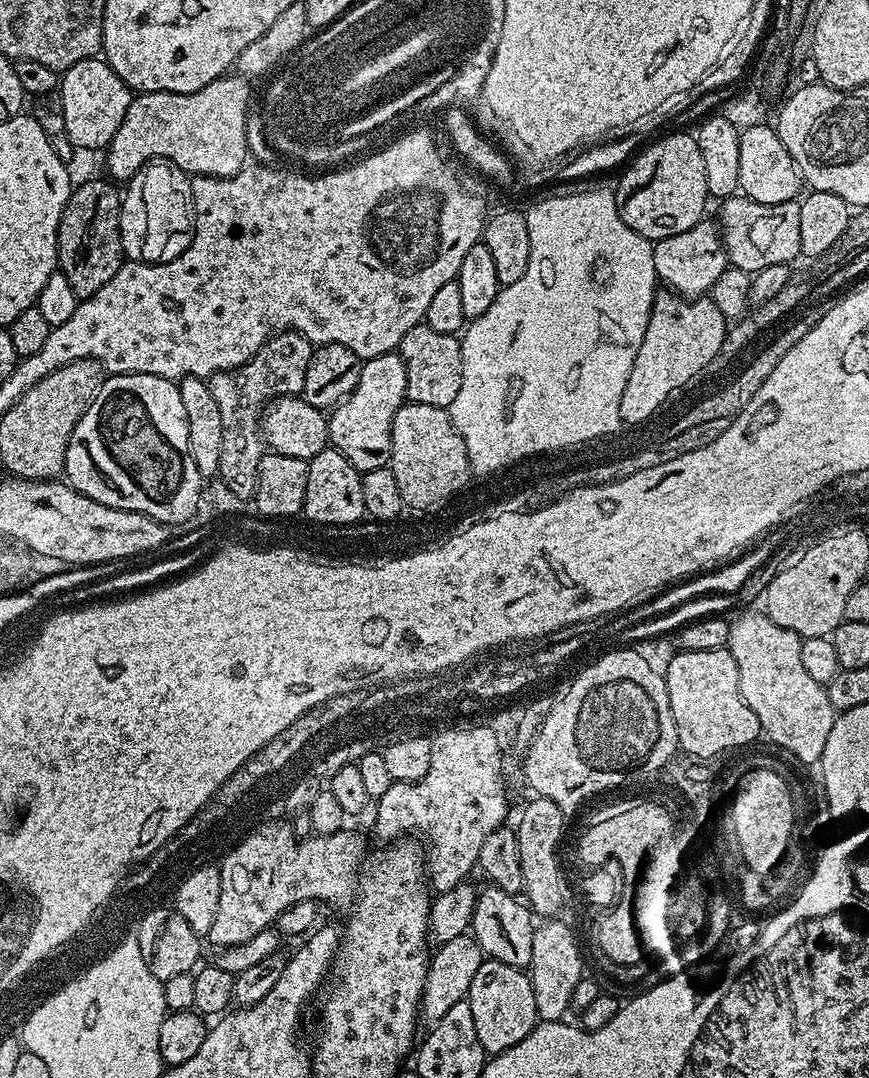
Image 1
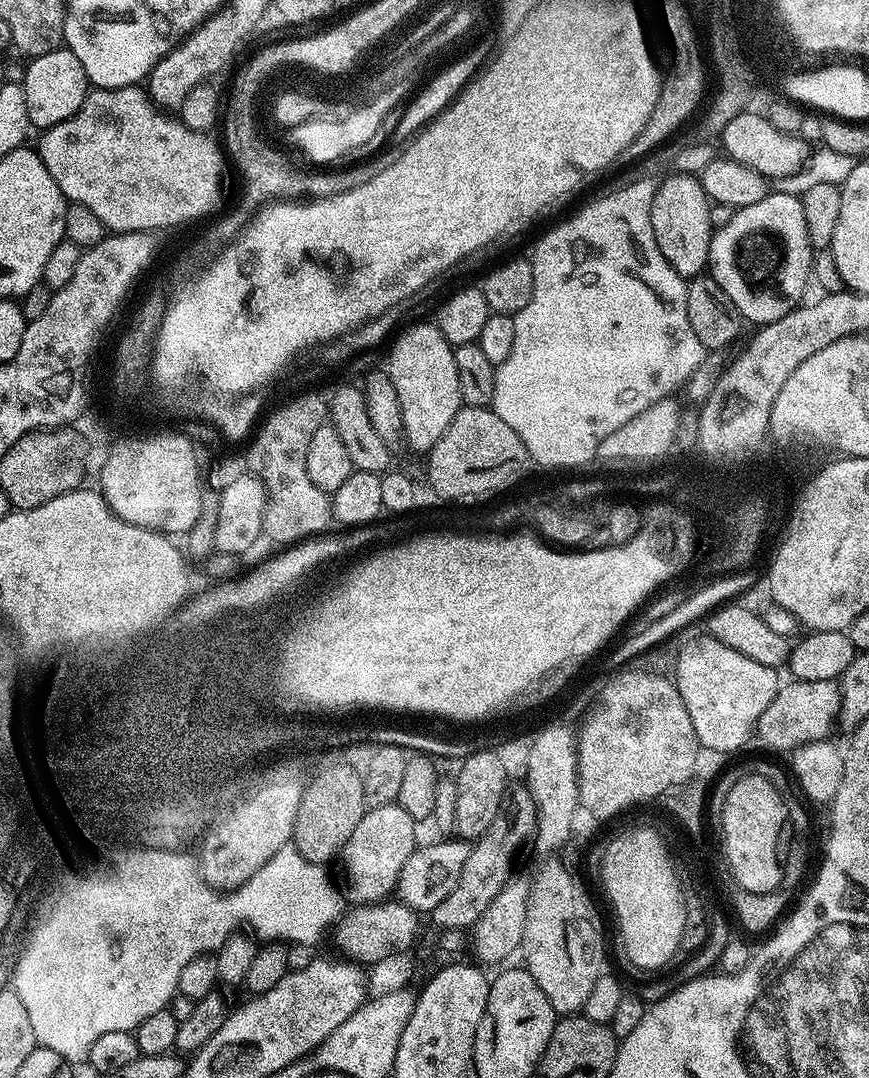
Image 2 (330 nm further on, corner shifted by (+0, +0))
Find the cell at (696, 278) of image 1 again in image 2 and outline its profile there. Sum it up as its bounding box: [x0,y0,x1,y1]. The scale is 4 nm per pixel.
[708,190,812,326]

